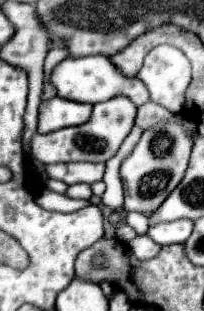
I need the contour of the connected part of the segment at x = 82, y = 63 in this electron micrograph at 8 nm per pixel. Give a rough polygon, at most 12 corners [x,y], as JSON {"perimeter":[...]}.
{"perimeter":[[107,56],[61,60],[49,78],[57,96],[97,104],[119,94],[149,102],[141,80]]}

